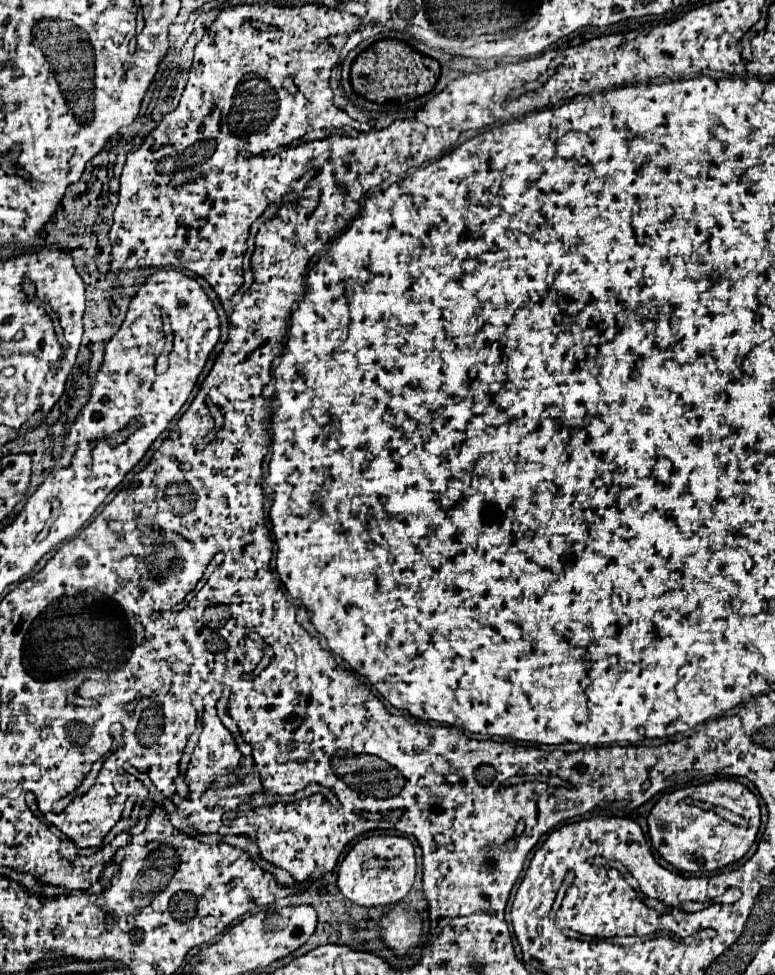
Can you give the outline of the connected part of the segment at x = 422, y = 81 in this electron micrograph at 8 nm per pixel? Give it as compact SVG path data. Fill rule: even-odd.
M379 40L361 52L351 66L351 86L353 90L375 102L385 104L389 100L409 102L435 88L439 80L439 62L415 52L411 46L399 40Z

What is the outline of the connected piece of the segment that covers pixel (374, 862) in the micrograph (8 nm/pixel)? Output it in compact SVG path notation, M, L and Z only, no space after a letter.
M369 836L359 840L343 858L337 876L337 888L353 904L373 908L403 900L415 880L415 848L405 836Z

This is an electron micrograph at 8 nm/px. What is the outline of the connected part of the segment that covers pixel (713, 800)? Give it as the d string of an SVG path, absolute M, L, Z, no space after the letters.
M725 778L667 792L647 816L649 838L659 856L677 870L697 874L707 874L741 860L757 836L759 822L759 802L755 794L743 784Z

